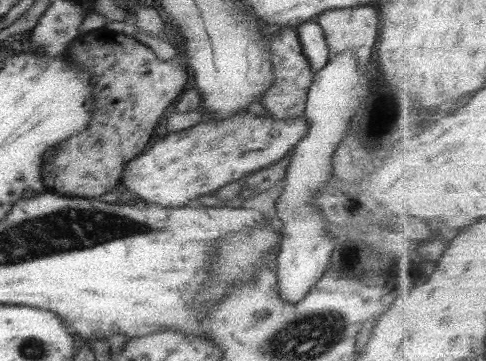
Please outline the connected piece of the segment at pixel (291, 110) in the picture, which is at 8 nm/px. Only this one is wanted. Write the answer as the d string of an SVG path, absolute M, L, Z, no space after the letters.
M284 28L278 29L269 38L270 61L273 67L273 84L261 94L260 103L266 109L267 115L278 119L296 119L303 117L308 86L313 80L313 71L302 53L297 31Z

